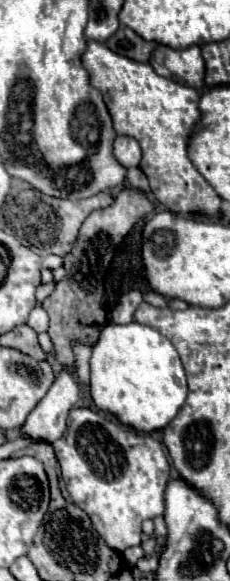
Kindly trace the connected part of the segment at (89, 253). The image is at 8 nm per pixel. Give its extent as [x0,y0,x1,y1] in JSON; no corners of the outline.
[48,188,154,366]

